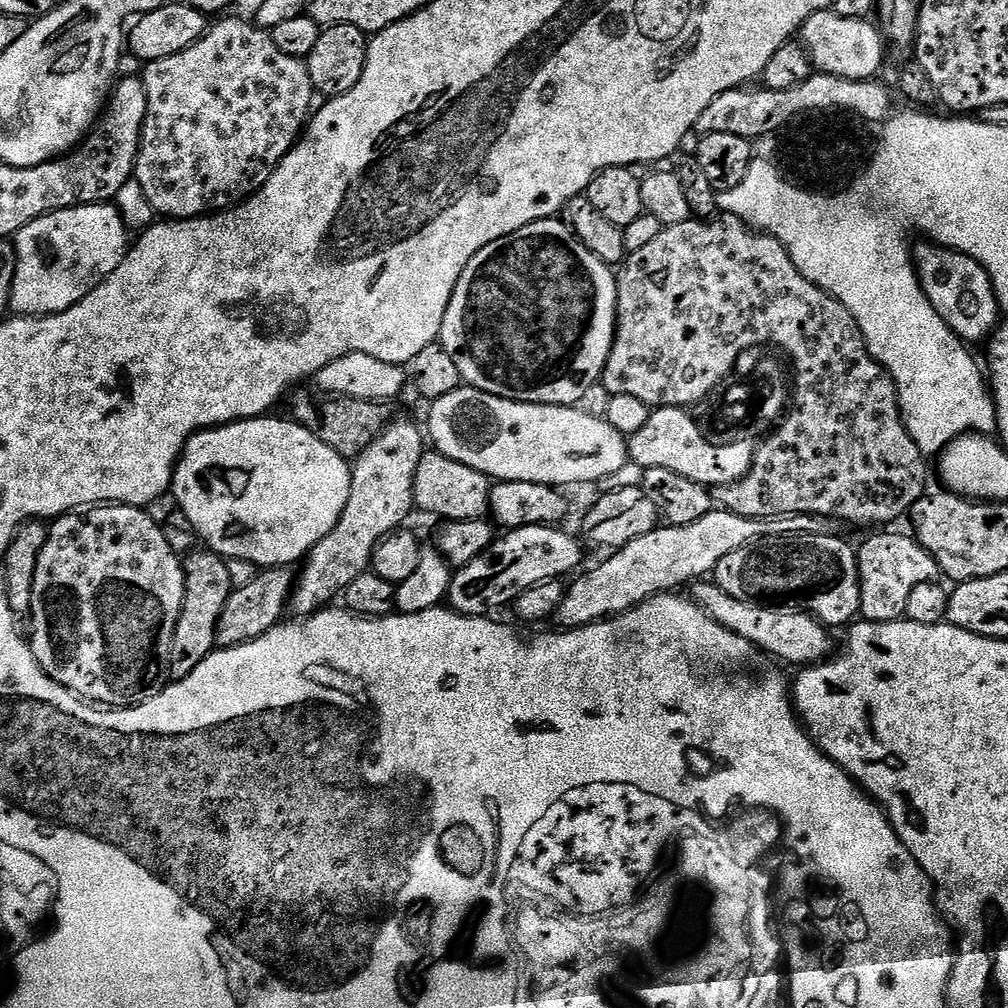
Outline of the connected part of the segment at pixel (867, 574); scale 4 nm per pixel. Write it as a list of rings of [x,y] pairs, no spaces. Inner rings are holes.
[[[880,530],[864,545],[859,545],[856,553],[858,574],[860,575],[860,616],[869,624],[885,624],[905,619],[906,602],[914,586],[922,582],[933,582],[941,575],[941,570],[930,558],[930,554],[916,540],[915,535],[903,536],[896,530]]]

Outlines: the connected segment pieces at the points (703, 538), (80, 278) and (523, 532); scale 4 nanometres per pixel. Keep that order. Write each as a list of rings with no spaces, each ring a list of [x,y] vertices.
[[[713,510],[710,514],[706,514],[706,518],[698,518],[698,522],[690,526],[673,524],[657,526],[654,530],[650,530],[650,534],[642,534],[642,538],[634,538],[634,542],[630,542],[625,548],[615,549],[609,555],[612,556],[609,560],[602,561],[597,568],[590,569],[585,576],[577,575],[571,581],[573,584],[569,583],[564,589],[564,597],[554,617],[554,624],[557,624],[555,627],[560,630],[571,630],[584,628],[588,624],[597,624],[599,620],[621,616],[622,613],[646,602],[651,596],[668,594],[673,590],[683,589],[680,588],[683,584],[688,586],[693,582],[703,581],[715,573],[718,562],[722,562],[726,554],[734,554],[734,550],[752,544],[765,536],[824,534],[829,531],[829,528],[829,521],[823,516],[782,516],[775,520],[751,520],[723,510]]]
[[[115,203],[106,204],[79,204],[76,208],[67,208],[61,212],[52,212],[48,216],[38,218],[34,222],[30,222],[21,232],[17,232],[14,237],[14,247],[16,249],[16,274],[12,283],[12,303],[11,311],[16,316],[53,316],[59,312],[70,310],[78,302],[82,302],[82,298],[86,298],[86,294],[90,294],[102,282],[106,282],[106,278],[110,278],[110,274],[114,274],[114,270],[118,270],[118,266],[124,261],[124,255],[128,253],[130,247],[130,229],[124,225],[124,219],[120,217],[120,211],[117,210]]]
[[[522,526],[505,531],[503,535],[501,540],[500,537],[493,539],[483,556],[471,560],[465,568],[455,569],[446,597],[452,611],[462,616],[496,614],[492,612],[507,604],[509,607],[521,594],[530,590],[530,586],[538,586],[547,580],[560,580],[568,575],[571,577],[584,560],[580,540],[566,534],[560,526]]]

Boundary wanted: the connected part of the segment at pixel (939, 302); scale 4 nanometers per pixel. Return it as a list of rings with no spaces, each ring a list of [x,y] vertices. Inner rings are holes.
[[[920,242],[914,248],[914,272],[918,277],[918,288],[924,291],[928,299],[927,307],[935,312],[936,319],[947,331],[951,332],[957,341],[965,345],[983,345],[996,331],[996,325],[1002,319],[1002,309],[996,291],[992,285],[990,274],[977,262],[973,256],[967,256],[964,252],[958,252],[954,248],[945,248],[935,242]]]

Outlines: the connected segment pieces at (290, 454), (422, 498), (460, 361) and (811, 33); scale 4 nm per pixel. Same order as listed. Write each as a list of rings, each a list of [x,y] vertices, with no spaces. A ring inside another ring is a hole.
[[[275,415],[257,416],[255,420],[235,420],[233,424],[222,424],[218,428],[205,428],[193,434],[186,442],[182,450],[180,460],[176,463],[176,469],[172,475],[171,495],[176,497],[177,509],[181,510],[190,518],[194,533],[199,539],[205,540],[207,547],[211,551],[228,560],[245,560],[254,562],[257,569],[283,568],[292,566],[297,562],[303,561],[311,552],[313,546],[322,542],[330,530],[342,518],[342,510],[346,510],[346,498],[350,498],[350,482],[352,481],[352,469],[349,461],[338,454],[338,450],[330,450],[322,438],[318,438],[308,428],[303,428],[291,418],[285,420],[275,420]]]
[[[435,450],[425,451],[424,457],[418,462],[418,470],[414,478],[414,504],[417,509],[429,512],[432,516],[441,516],[441,521],[453,520],[482,520],[489,515],[490,490],[492,484],[489,477],[478,470],[466,466],[462,462],[454,462],[454,458],[446,458]]]
[[[553,218],[539,220],[530,226],[522,226],[514,234],[506,238],[498,238],[498,242],[490,242],[462,270],[462,278],[458,278],[458,286],[450,298],[450,306],[444,315],[442,330],[440,331],[439,343],[454,358],[458,365],[458,374],[461,381],[469,388],[477,388],[491,396],[501,396],[507,400],[517,400],[523,404],[563,404],[576,406],[580,399],[591,390],[592,387],[601,383],[604,367],[610,358],[612,343],[616,337],[616,276],[609,265],[604,264],[597,256],[590,254],[586,246],[576,237],[569,225],[563,219]]]
[[[831,10],[819,12],[804,23],[802,43],[812,57],[815,71],[851,80],[871,80],[881,75],[886,41],[879,27],[868,20],[838,18]]]

